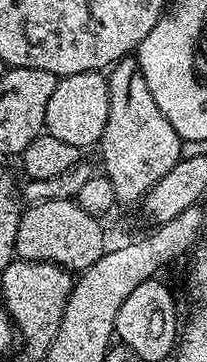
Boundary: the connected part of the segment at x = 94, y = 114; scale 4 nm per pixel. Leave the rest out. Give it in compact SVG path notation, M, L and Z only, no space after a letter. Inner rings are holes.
M77 72L62 75L53 88L53 96L49 96L49 104L45 104L46 133L57 136L65 144L73 144L80 148L94 147L105 132L105 120L109 120L109 88L107 74L93 72Z

